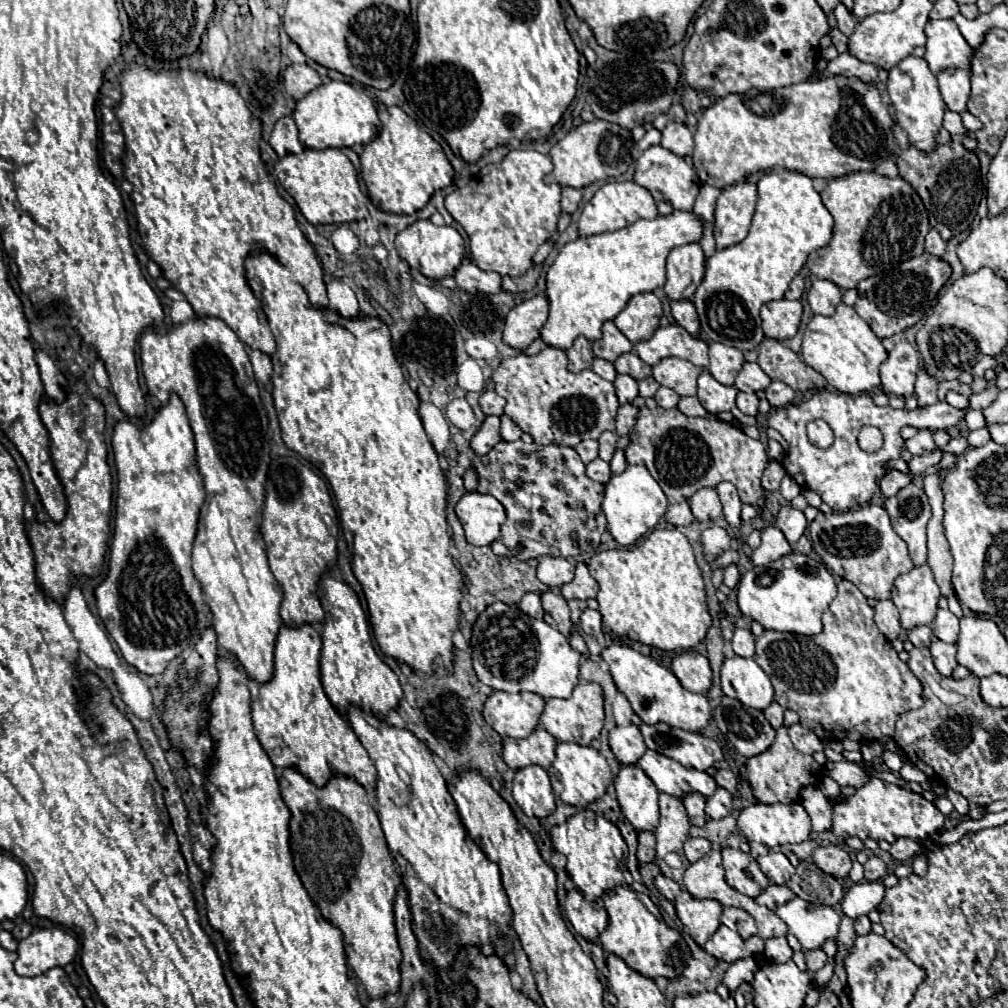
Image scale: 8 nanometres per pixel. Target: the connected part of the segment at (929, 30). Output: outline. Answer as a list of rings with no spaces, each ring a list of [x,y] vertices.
[[[931,20],[925,26],[925,60],[929,68],[937,74],[953,68],[971,68],[973,48],[961,36],[953,20]]]

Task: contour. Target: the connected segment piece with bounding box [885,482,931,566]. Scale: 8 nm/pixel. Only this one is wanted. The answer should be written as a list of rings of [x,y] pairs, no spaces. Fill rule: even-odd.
[[[913,482],[907,484],[901,492],[885,500],[885,510],[891,516],[893,530],[907,542],[909,554],[915,566],[925,564],[927,560],[927,536],[925,528],[931,518],[931,506],[923,488]]]

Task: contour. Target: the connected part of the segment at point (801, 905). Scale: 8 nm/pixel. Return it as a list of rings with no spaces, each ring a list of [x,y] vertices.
[[[793,898],[779,906],[775,912],[805,950],[819,948],[827,938],[835,938],[839,932],[841,918],[829,906],[811,908],[809,902]]]

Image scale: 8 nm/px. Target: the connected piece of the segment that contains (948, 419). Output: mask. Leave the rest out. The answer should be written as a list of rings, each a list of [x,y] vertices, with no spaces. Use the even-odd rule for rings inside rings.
[[[827,390],[815,392],[809,400],[801,404],[789,404],[785,408],[773,408],[769,416],[769,426],[775,428],[791,446],[791,450],[785,454],[783,468],[787,474],[801,486],[817,492],[823,502],[827,502],[835,512],[845,512],[857,504],[863,504],[871,500],[871,496],[877,492],[879,478],[887,472],[883,466],[891,458],[899,458],[903,450],[903,440],[899,436],[899,430],[903,426],[915,426],[915,428],[939,428],[947,430],[963,420],[965,412],[959,408],[953,408],[947,402],[937,402],[933,406],[927,406],[925,410],[893,410],[891,406],[875,406],[871,396],[859,394],[859,396],[849,396],[849,394],[833,394]],[[813,418],[821,418],[827,424],[833,426],[835,432],[835,442],[829,448],[817,448],[815,444],[809,442],[805,436],[805,424]],[[863,426],[877,426],[883,436],[883,448],[879,452],[867,454],[859,448],[857,444],[857,434]]]

